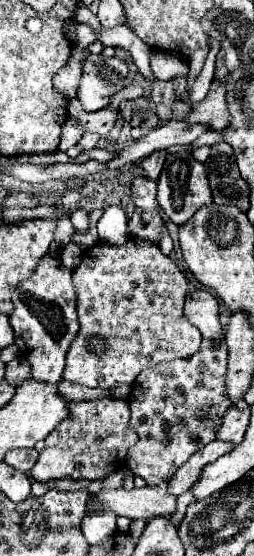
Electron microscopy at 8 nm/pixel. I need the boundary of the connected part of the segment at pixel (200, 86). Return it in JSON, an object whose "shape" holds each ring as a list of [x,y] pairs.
{"shape":[[[210,42],[210,54],[206,58],[206,64],[200,72],[200,76],[196,78],[194,82],[194,88],[190,92],[190,106],[202,102],[202,98],[206,96],[210,84],[212,84],[212,78],[214,78],[214,62],[216,62],[216,52],[218,52],[218,44],[216,42]]]}

